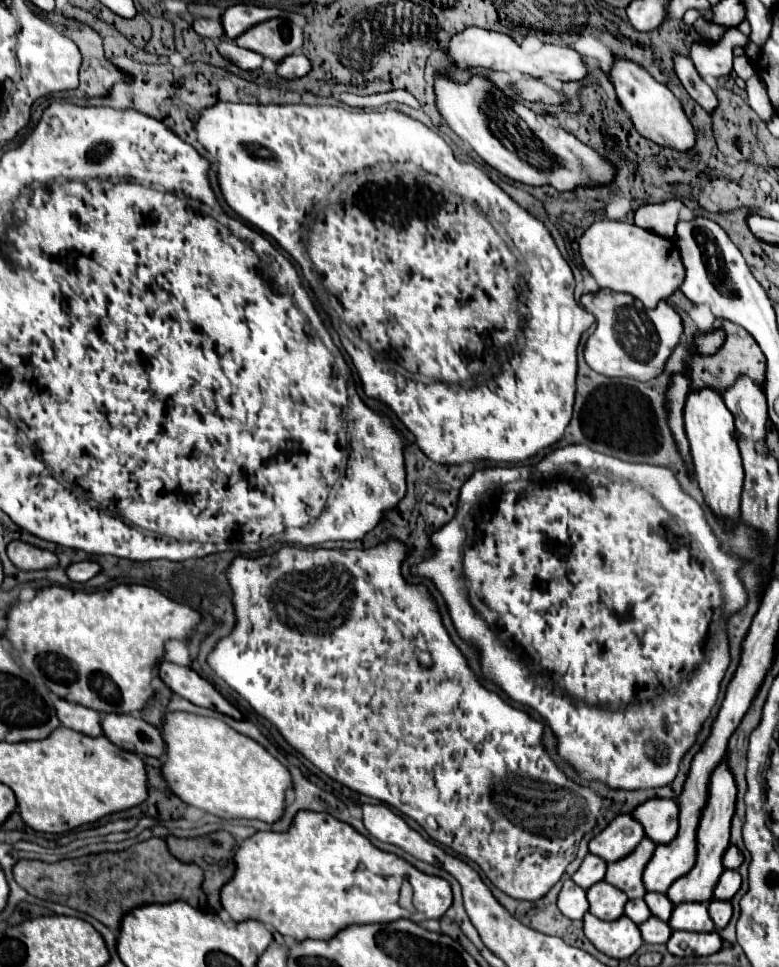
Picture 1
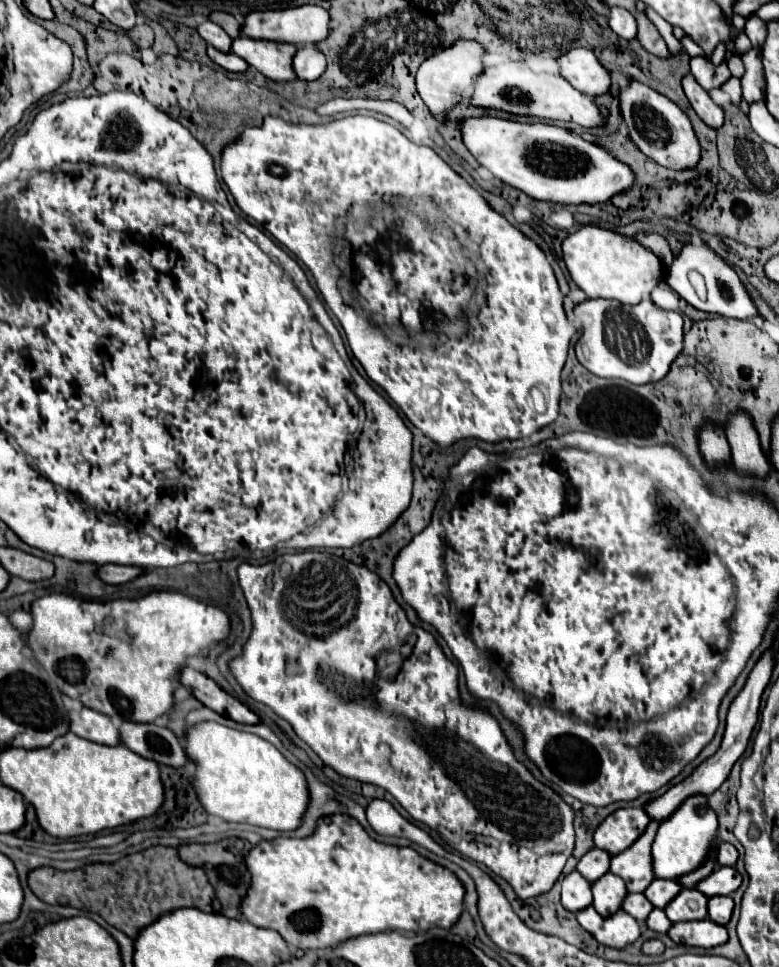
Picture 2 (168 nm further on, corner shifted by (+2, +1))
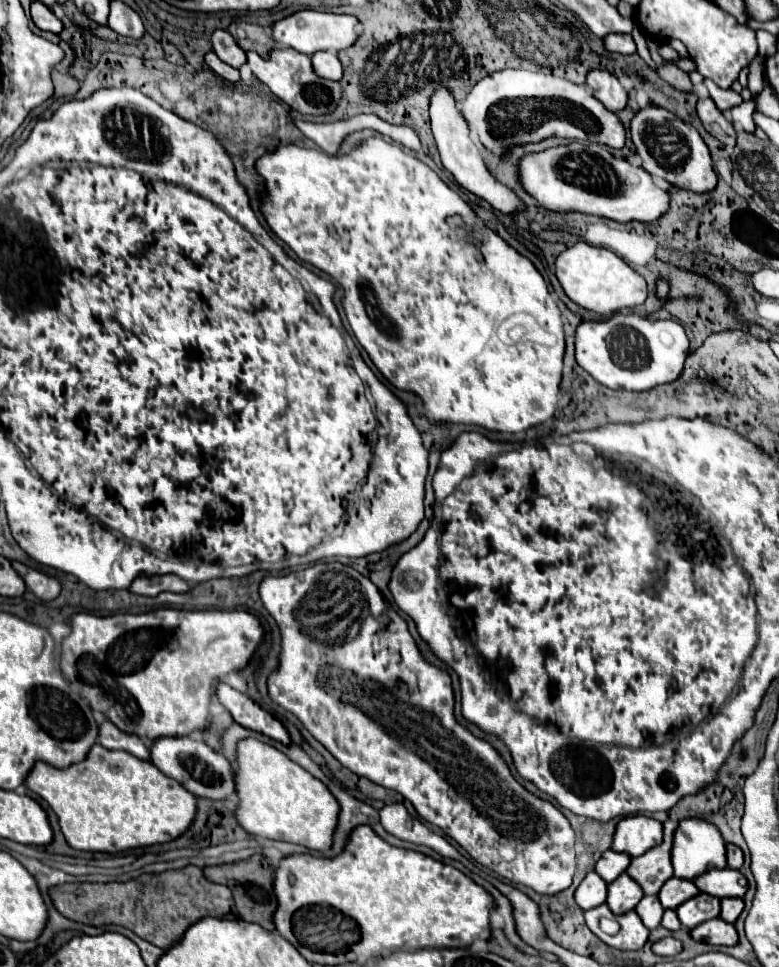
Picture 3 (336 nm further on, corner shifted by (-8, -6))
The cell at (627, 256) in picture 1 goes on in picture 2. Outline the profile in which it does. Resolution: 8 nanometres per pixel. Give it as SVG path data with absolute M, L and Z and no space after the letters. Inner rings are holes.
M582 226L562 242L562 250L572 280L588 298L612 298L624 304L638 304L648 298L666 276L662 260L650 248L642 246L632 236L608 228Z

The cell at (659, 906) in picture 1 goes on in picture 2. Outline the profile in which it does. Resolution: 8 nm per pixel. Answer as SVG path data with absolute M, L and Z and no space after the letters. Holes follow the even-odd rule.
M654 880L646 890L644 896L656 906L656 908L666 908L670 900L676 898L676 894L682 890L682 886L676 880Z

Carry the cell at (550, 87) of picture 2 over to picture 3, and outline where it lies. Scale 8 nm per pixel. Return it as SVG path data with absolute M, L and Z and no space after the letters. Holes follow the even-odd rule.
M504 69L482 79L462 103L462 115L468 127L476 131L478 141L498 157L504 157L512 147L538 143L548 137L594 141L612 149L626 145L624 125L618 115L606 111L580 85L524 69Z

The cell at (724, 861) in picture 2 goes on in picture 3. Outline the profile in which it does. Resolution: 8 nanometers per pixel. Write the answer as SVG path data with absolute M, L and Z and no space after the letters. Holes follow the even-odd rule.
M726 845L726 863L730 869L740 869L742 863L744 863L744 855L742 855L742 849L736 847L736 845Z

